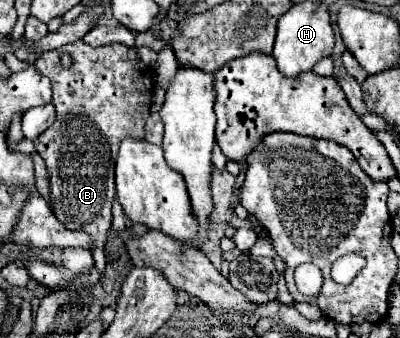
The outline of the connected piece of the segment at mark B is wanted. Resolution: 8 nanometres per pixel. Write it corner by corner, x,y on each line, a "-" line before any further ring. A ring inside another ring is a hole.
84,41
70,43
60,47
60,51
46,51
36,59
36,69
42,71
54,85
52,85
52,103
56,107
56,121
54,125
44,131
40,137
34,139
40,157
46,161
48,175
50,175
50,193
54,201
54,215
66,229
72,231
86,231
94,239
94,263
98,271
106,269
106,231
112,225
112,201
116,197
114,189
114,163
120,139
132,135
136,139
144,137
144,123
150,117
150,101
154,93
152,83
152,69
146,67
134,47
124,47
118,43
104,45
104,47
90,47
-
68,53
72,57
72,65
64,67
60,57

